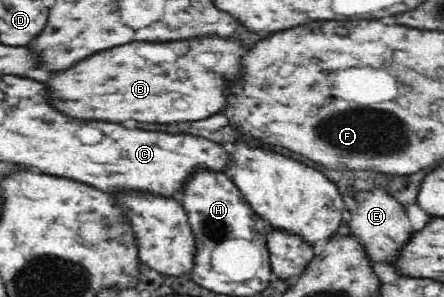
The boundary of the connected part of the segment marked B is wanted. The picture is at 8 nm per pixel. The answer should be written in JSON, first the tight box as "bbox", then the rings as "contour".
{"bbox":[49,38,245,122],"contour":[[[193,38],[193,40],[179,40],[179,42],[133,42],[123,44],[117,48],[109,48],[105,52],[97,52],[69,70],[51,74],[49,78],[49,92],[53,92],[53,106],[57,110],[69,114],[71,118],[83,120],[109,120],[109,122],[123,122],[127,118],[139,122],[181,122],[181,120],[203,120],[209,118],[225,108],[227,96],[225,86],[241,76],[241,56],[245,48],[235,38]]]}

